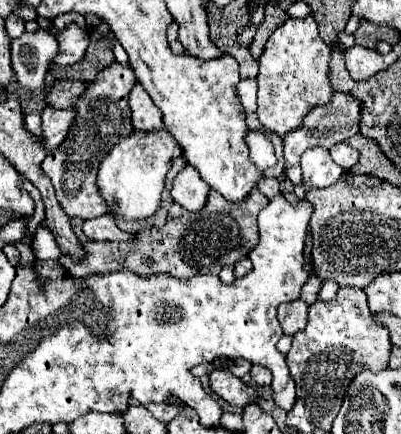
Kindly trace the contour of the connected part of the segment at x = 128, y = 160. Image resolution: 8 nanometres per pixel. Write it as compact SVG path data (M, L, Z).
M167 130L159 132L131 132L105 156L99 168L99 190L109 204L111 212L121 214L127 220L139 220L151 216L161 202L165 188L165 174L177 158L179 144Z

